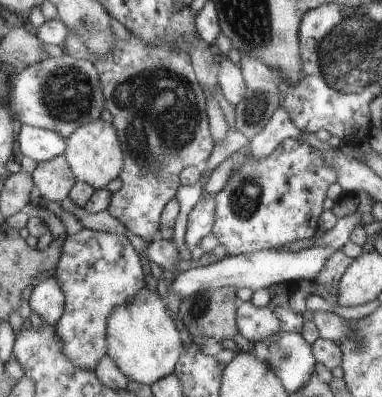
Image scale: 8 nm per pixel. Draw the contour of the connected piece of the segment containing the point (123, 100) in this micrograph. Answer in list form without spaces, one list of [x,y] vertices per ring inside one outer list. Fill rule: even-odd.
[[[70,29],[62,48],[69,56],[90,60],[97,66],[106,97],[105,107],[113,115],[113,125],[117,129],[125,152],[125,165],[119,176],[122,187],[113,193],[110,205],[107,207],[108,213],[125,225],[128,234],[138,235],[150,243],[154,240],[156,231],[160,229],[161,213],[166,204],[177,195],[181,186],[179,177],[182,171],[188,166],[203,165],[215,145],[206,110],[206,96],[197,80],[191,57],[170,50],[169,46],[148,46],[138,36],[132,34],[128,41],[118,37],[115,51],[109,59],[99,60]]]

